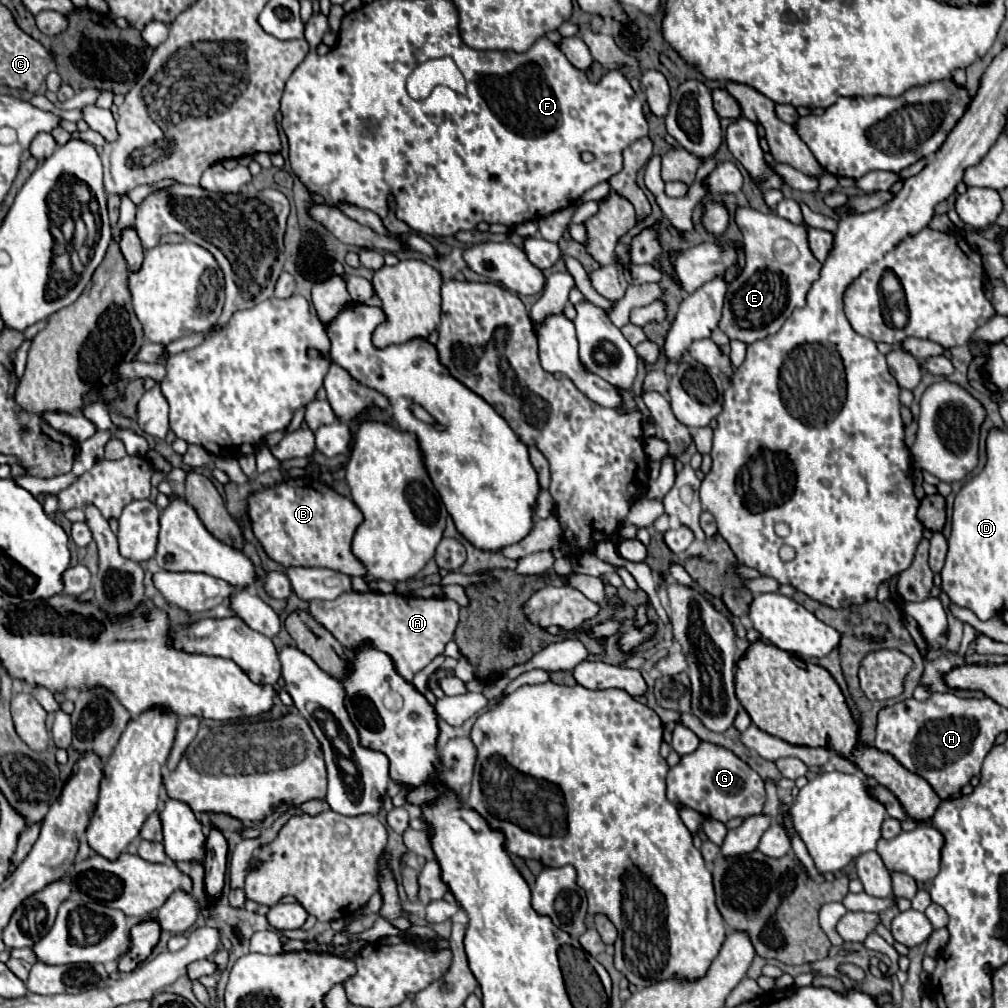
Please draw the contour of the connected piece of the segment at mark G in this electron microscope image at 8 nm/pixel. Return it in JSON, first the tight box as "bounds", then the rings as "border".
{"bounds":[667,741,765,823],"border":[[[701,741],[693,753],[681,755],[681,761],[667,773],[667,797],[673,803],[683,803],[697,813],[721,823],[733,817],[749,817],[763,811],[765,787],[763,779],[729,749]]]}

